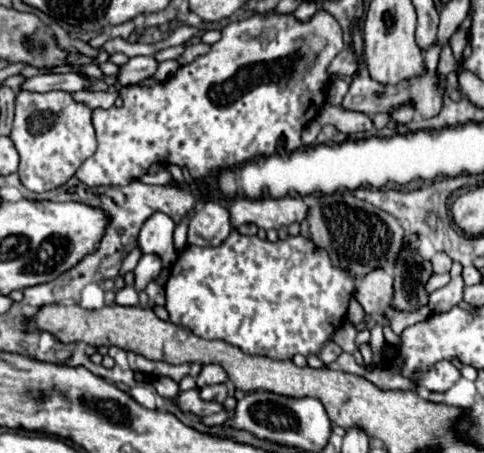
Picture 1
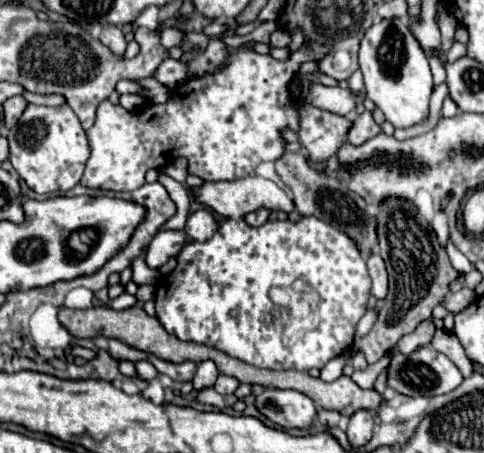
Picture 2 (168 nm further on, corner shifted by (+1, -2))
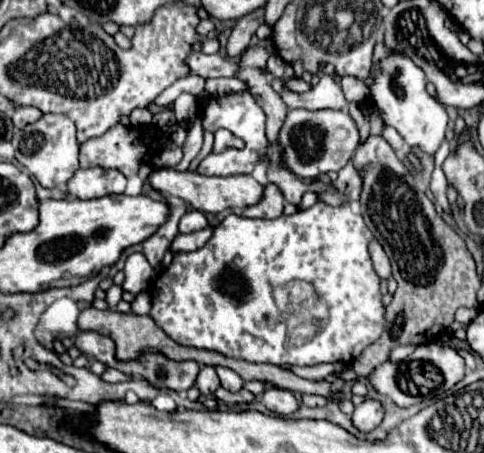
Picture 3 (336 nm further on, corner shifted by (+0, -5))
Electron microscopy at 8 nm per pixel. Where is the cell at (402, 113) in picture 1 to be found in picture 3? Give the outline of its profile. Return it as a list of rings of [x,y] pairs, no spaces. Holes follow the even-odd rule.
[[[393,51],[379,61],[379,69],[375,69],[373,73],[371,97],[381,113],[383,123],[395,127],[403,135],[409,147],[421,149],[425,153],[435,153],[445,139],[447,113],[443,105],[427,93],[425,85],[427,85],[427,77],[423,69],[419,65],[413,65],[411,57]]]

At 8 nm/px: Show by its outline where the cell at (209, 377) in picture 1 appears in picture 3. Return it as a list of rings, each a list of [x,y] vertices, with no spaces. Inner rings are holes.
[[[201,367],[195,385],[197,385],[197,389],[201,391],[201,395],[211,395],[211,393],[215,393],[215,389],[219,387],[219,377],[217,377],[215,369],[213,369],[213,367]]]

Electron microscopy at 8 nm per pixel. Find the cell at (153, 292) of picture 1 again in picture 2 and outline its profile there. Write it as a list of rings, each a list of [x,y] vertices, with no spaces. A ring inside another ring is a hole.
[[[144,258],[132,260],[132,282],[136,282],[138,286],[142,286],[142,284],[156,285],[160,278],[162,278],[162,274],[158,270],[148,268]]]

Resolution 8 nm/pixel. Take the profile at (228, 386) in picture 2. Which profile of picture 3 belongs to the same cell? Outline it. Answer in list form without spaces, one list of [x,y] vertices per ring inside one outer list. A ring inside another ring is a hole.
[[[215,367],[215,369],[217,369],[217,375],[221,379],[223,389],[229,389],[231,393],[235,393],[235,391],[239,391],[243,387],[243,379],[235,371],[231,371],[227,367]]]

